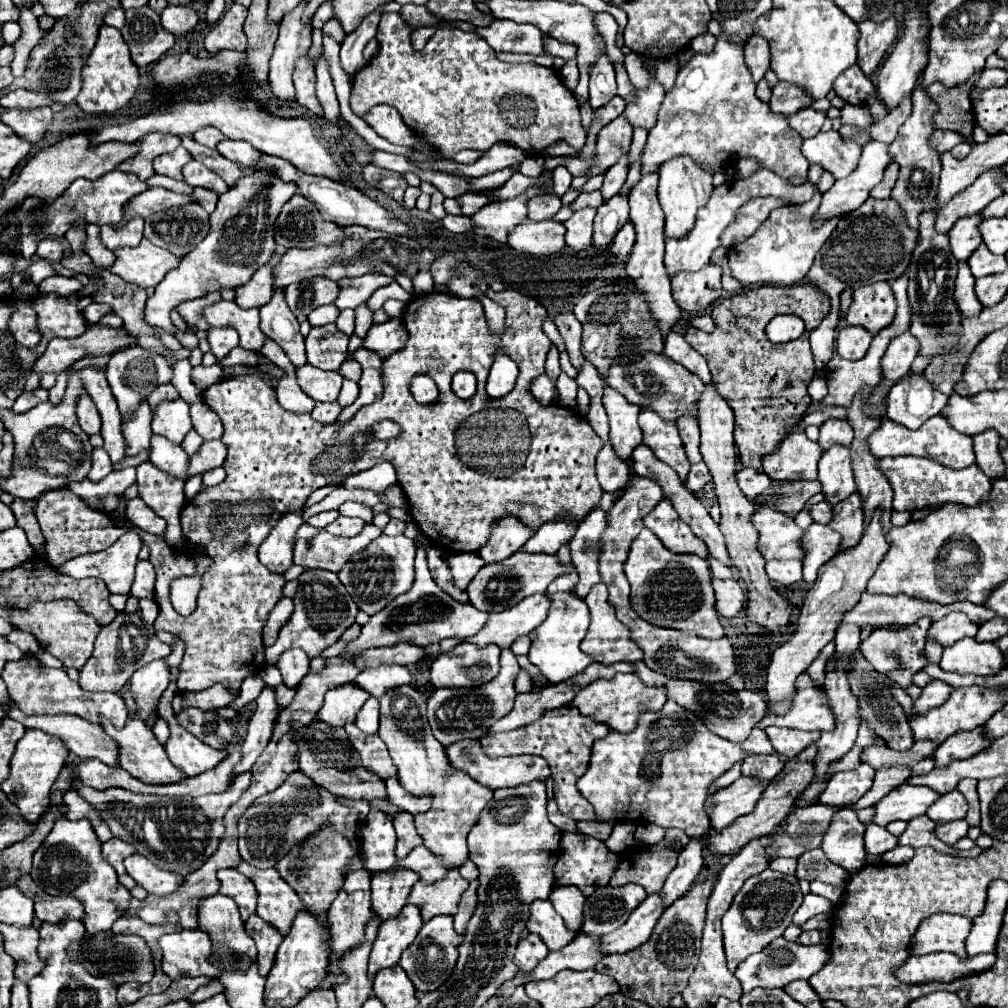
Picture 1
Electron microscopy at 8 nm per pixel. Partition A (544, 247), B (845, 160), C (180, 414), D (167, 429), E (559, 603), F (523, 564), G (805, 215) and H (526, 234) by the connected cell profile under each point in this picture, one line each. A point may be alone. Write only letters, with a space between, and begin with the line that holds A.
A H
B
C D
E
F
G

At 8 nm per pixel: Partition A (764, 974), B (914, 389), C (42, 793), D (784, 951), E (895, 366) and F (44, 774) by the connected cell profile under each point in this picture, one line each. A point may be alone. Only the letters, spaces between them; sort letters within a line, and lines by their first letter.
A D
B
C F
E

